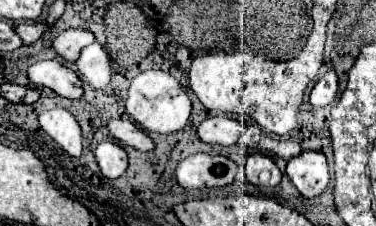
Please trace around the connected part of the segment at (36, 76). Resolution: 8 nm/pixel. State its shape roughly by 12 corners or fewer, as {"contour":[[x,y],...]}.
{"contour":[[36,61],[26,75],[70,99],[82,97],[82,81],[58,61]]}

